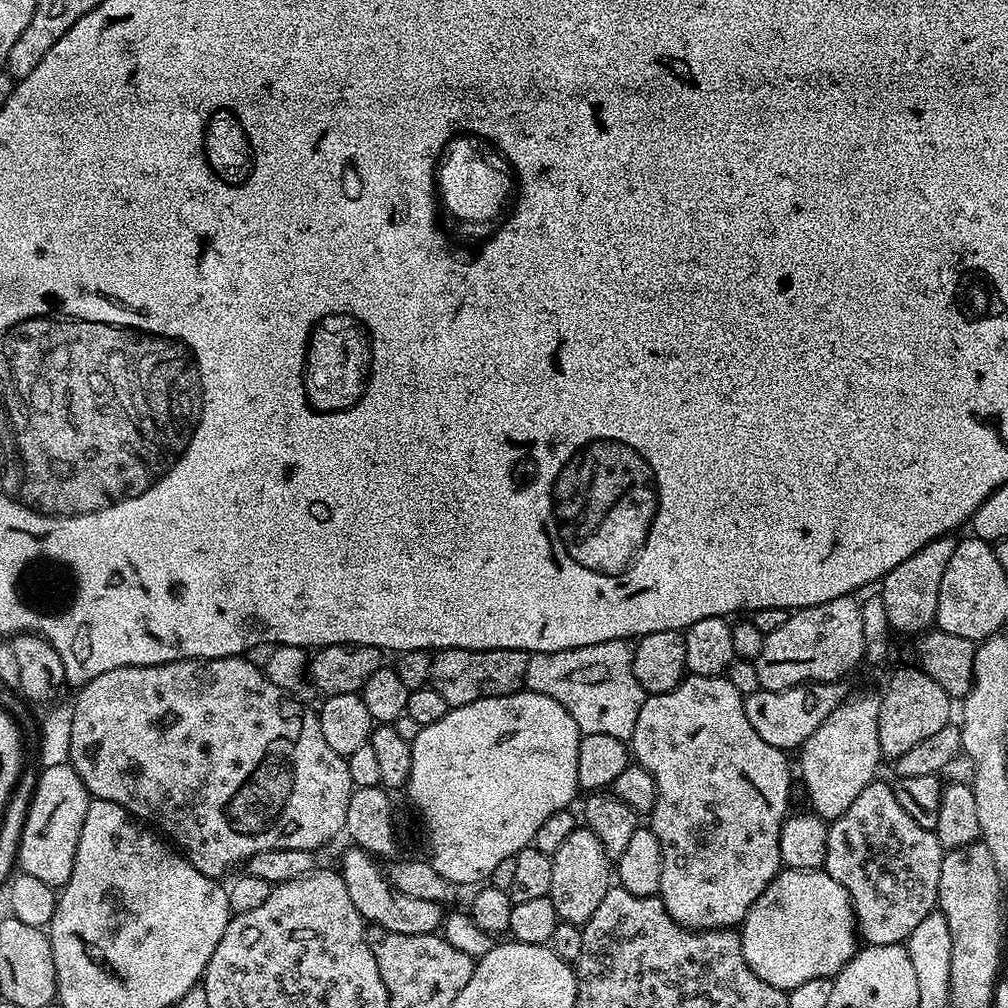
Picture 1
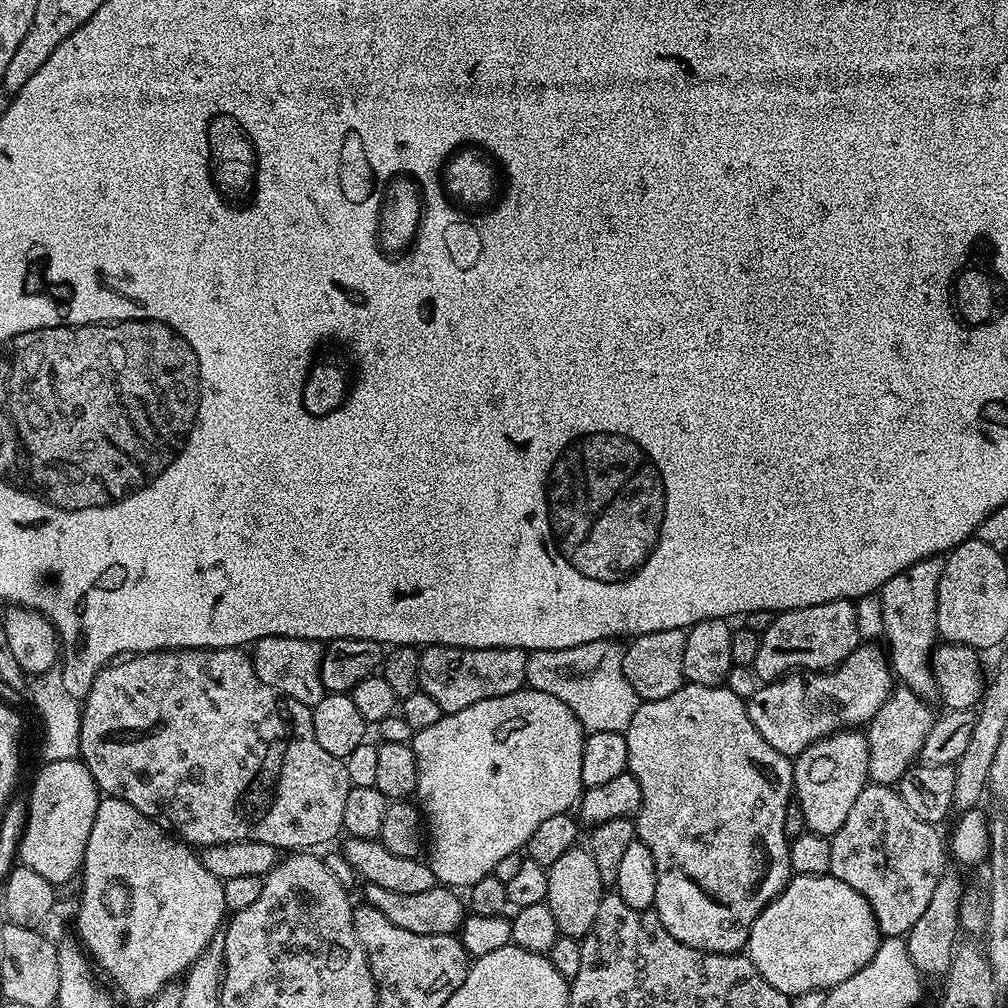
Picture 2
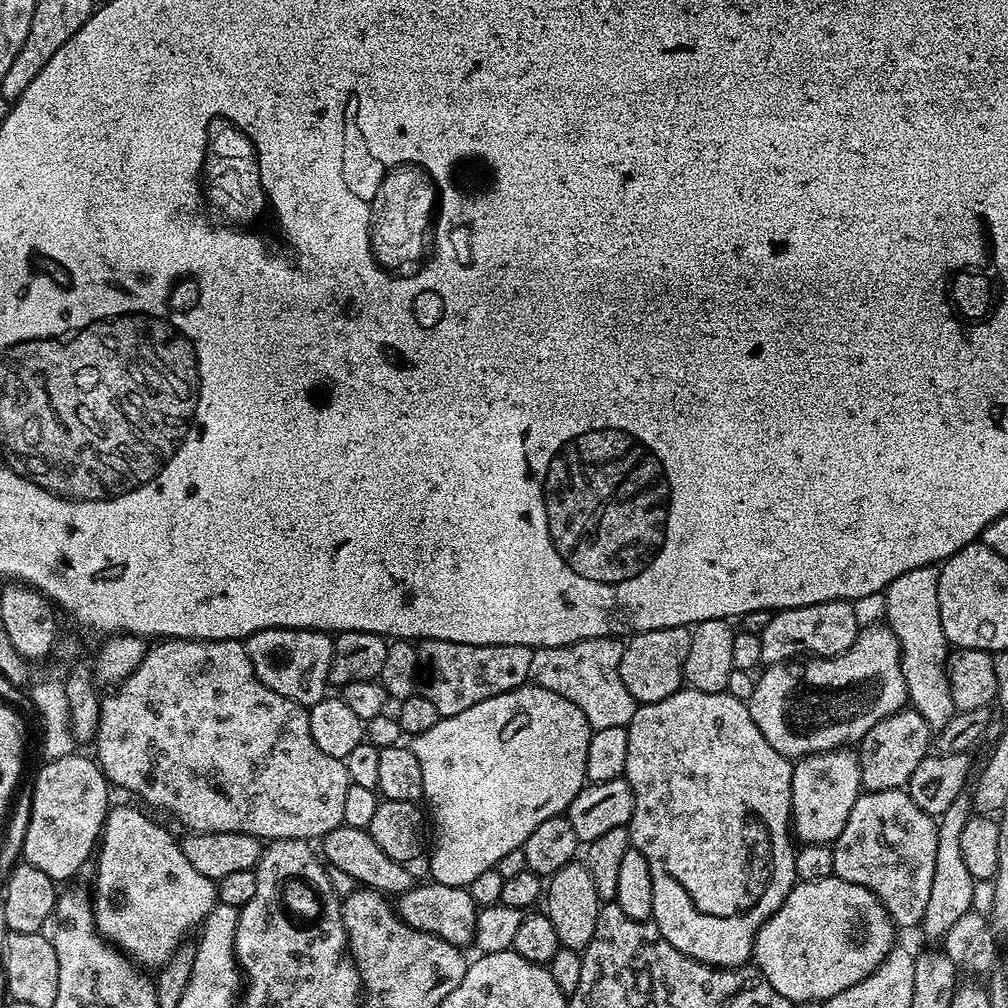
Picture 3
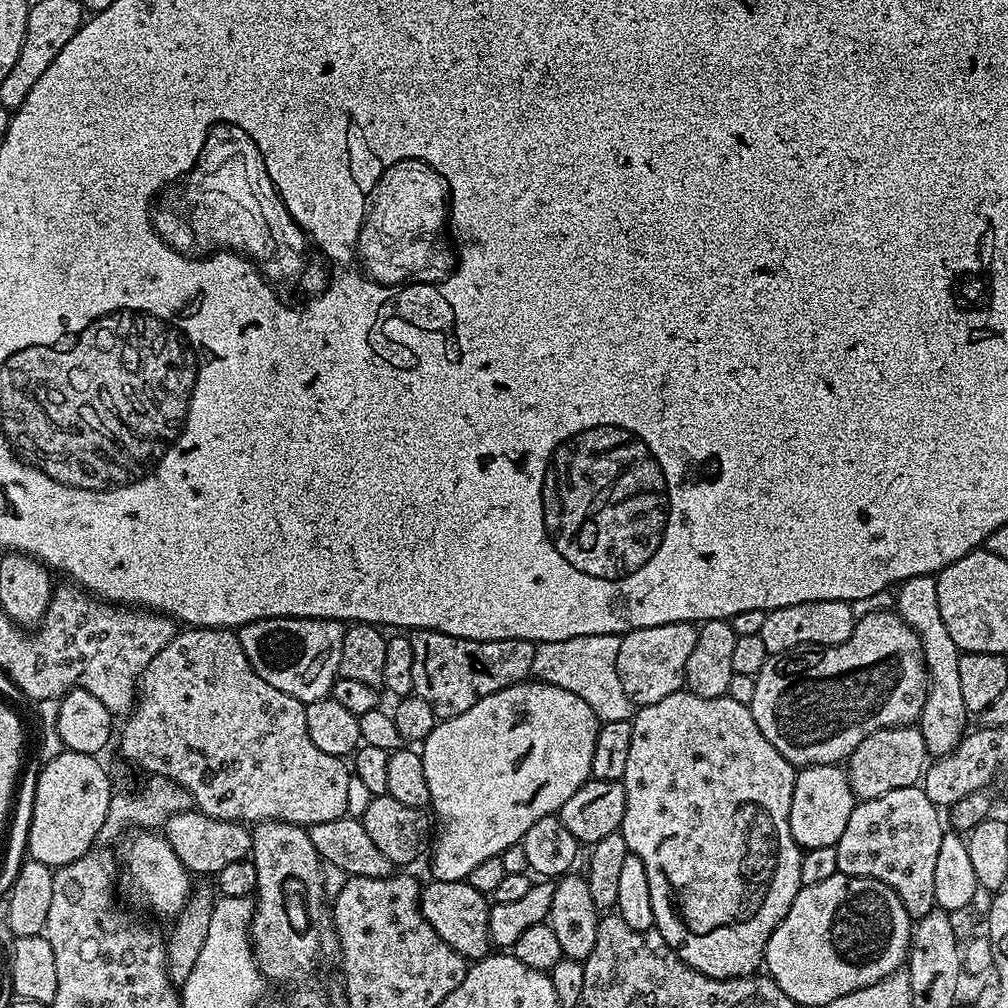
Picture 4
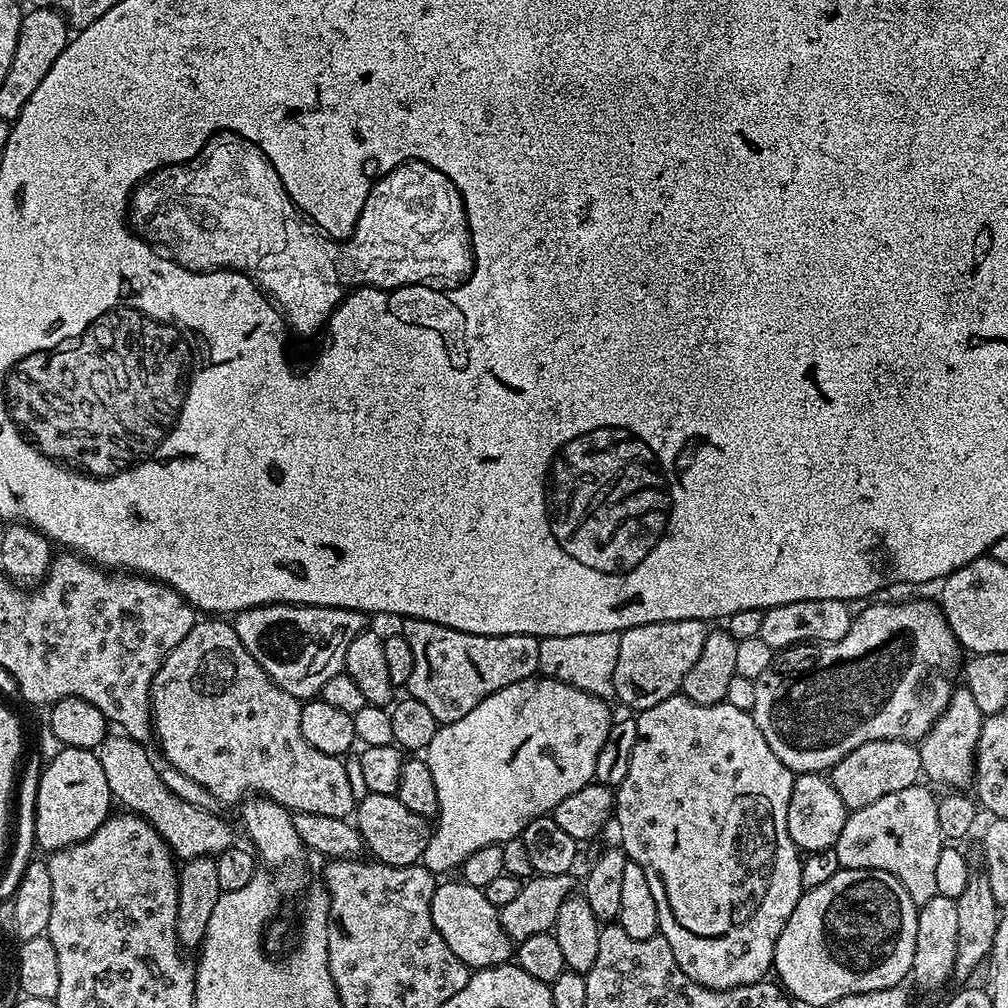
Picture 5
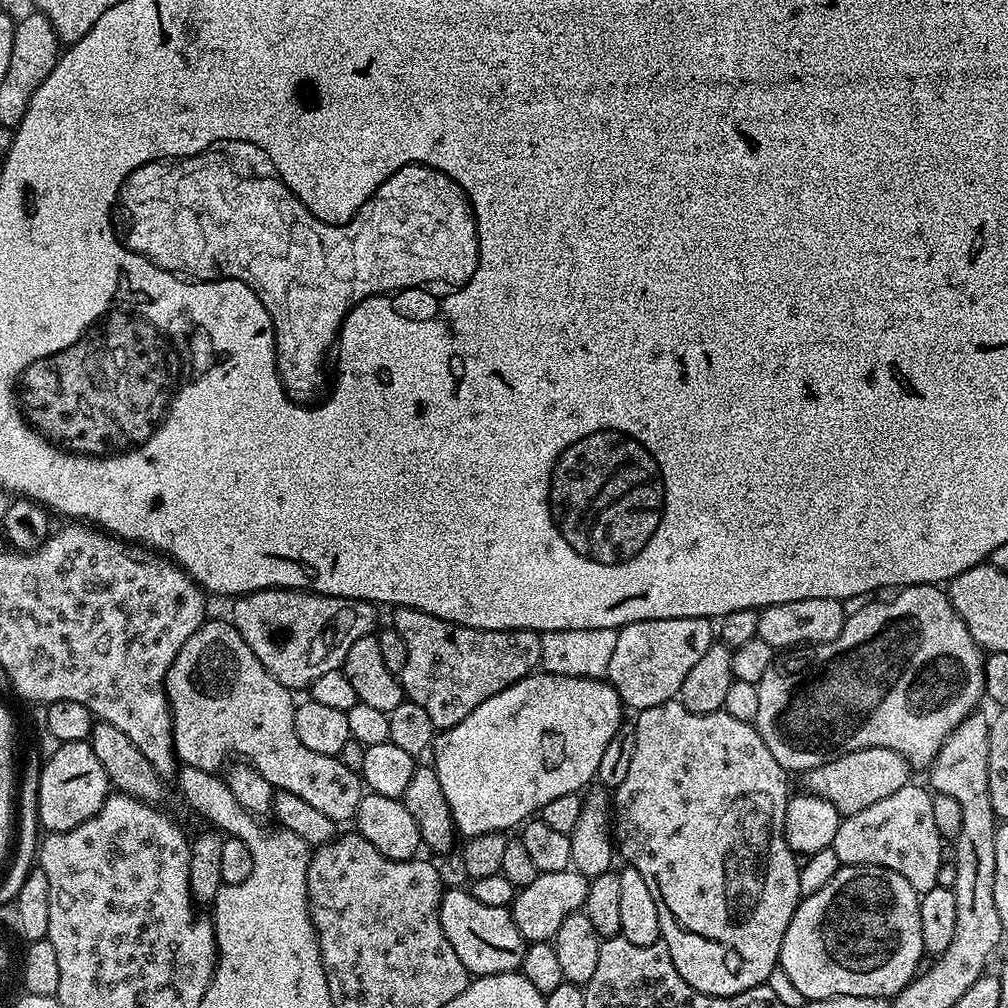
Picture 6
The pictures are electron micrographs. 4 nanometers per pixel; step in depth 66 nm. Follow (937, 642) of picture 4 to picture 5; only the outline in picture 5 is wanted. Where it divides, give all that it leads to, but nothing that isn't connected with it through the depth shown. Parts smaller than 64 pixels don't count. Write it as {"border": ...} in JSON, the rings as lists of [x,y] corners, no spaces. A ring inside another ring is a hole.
{"border":[[[963,686],[957,687],[946,710],[933,722],[931,730],[918,744],[921,769],[933,780],[933,785],[945,784],[948,790],[964,790],[967,784],[969,787],[973,783],[976,774],[976,747],[984,718],[970,690]]]}

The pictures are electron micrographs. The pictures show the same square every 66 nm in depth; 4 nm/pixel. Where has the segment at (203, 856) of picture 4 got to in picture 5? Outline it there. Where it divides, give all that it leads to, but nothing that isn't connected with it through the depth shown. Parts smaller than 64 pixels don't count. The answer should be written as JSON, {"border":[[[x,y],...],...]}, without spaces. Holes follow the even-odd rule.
{"border":[[[109,734],[108,737],[101,742],[98,755],[102,762],[102,771],[106,774],[106,782],[112,791],[112,799],[117,805],[125,804],[129,813],[137,816],[143,816],[148,823],[158,830],[159,834],[168,847],[171,848],[173,855],[177,861],[183,862],[193,860],[199,856],[217,857],[221,852],[225,852],[228,848],[233,847],[232,828],[220,816],[215,816],[215,811],[207,808],[199,808],[191,805],[190,802],[184,801],[167,788],[161,776],[161,769],[152,761],[152,756],[147,752],[145,745],[139,740],[132,740],[123,734]]]}

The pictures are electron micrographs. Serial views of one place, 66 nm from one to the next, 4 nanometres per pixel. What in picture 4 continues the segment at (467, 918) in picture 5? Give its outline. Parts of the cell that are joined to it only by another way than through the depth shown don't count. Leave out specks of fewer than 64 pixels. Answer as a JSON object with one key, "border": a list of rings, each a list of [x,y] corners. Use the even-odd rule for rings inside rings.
{"border":[[[429,879],[420,890],[420,913],[426,922],[465,961],[475,962],[489,955],[488,909],[490,900],[485,893],[474,890],[467,880],[458,882],[442,882]]]}

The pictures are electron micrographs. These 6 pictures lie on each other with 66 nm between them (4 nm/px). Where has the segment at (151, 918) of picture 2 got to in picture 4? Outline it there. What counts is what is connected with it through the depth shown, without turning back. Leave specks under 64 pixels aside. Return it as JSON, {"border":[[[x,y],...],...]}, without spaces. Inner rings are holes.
{"border":[[[136,830],[133,836],[123,841],[119,849],[118,860],[122,865],[119,881],[128,890],[129,894],[144,904],[149,904],[160,916],[175,917],[177,912],[188,900],[190,891],[190,873],[187,868],[178,862],[178,854],[170,850],[170,842],[156,830]]]}

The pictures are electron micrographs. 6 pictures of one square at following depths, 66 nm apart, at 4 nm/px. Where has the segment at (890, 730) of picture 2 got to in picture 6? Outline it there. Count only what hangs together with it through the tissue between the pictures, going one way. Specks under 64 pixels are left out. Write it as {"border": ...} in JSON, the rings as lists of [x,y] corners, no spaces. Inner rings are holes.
{"border":[[[863,748],[854,750],[842,758],[834,758],[822,766],[811,768],[809,772],[803,773],[803,791],[809,796],[826,798],[826,802],[833,804],[840,812],[841,817],[853,816],[858,814],[858,810],[866,810],[866,806],[874,806],[874,802],[882,802],[882,798],[890,798],[890,794],[902,790],[902,786],[910,783],[908,772],[910,773],[910,766],[906,762],[906,758],[902,758],[902,754],[885,748]]]}

